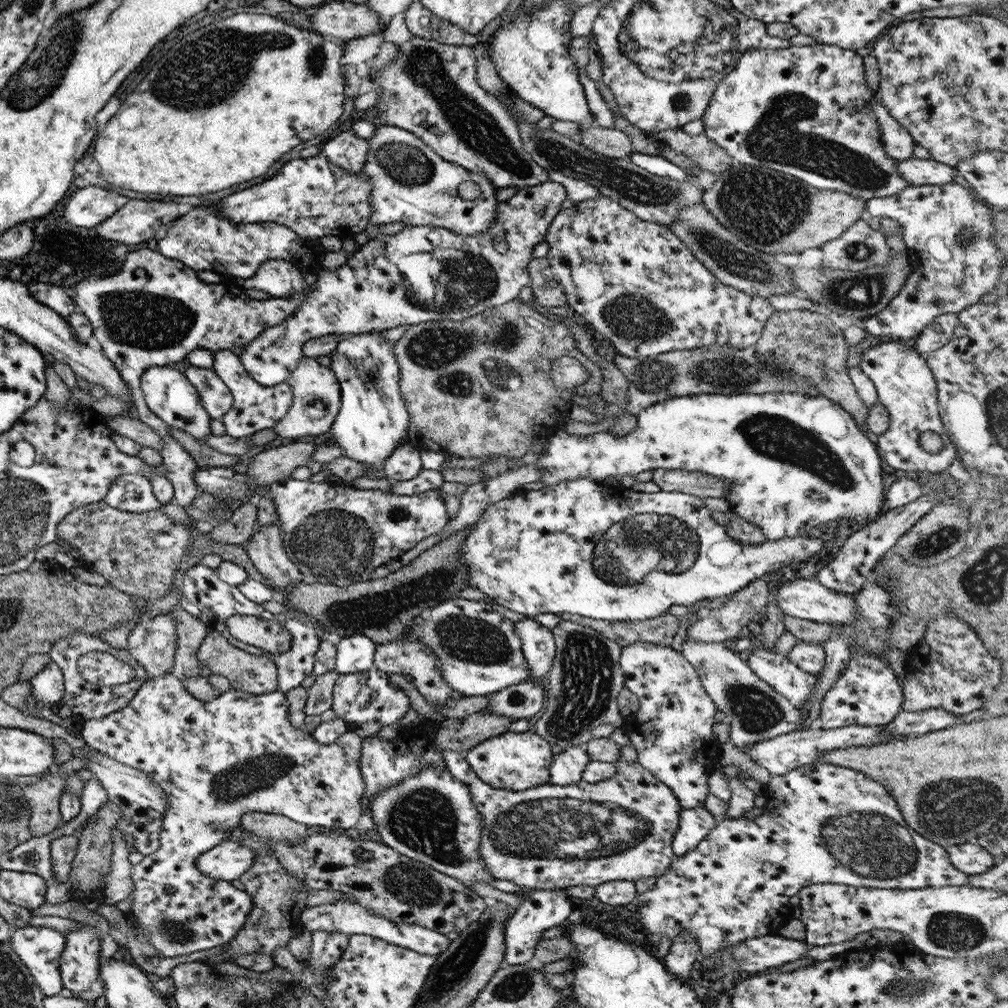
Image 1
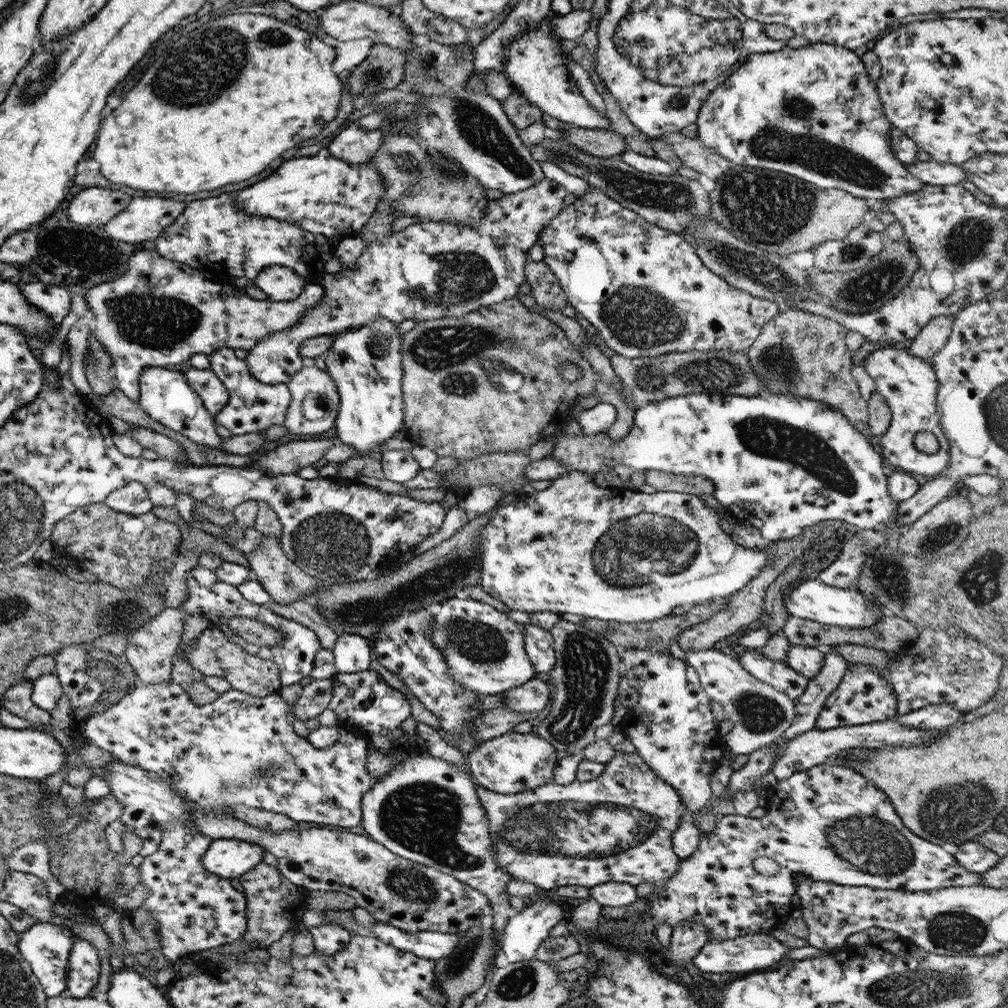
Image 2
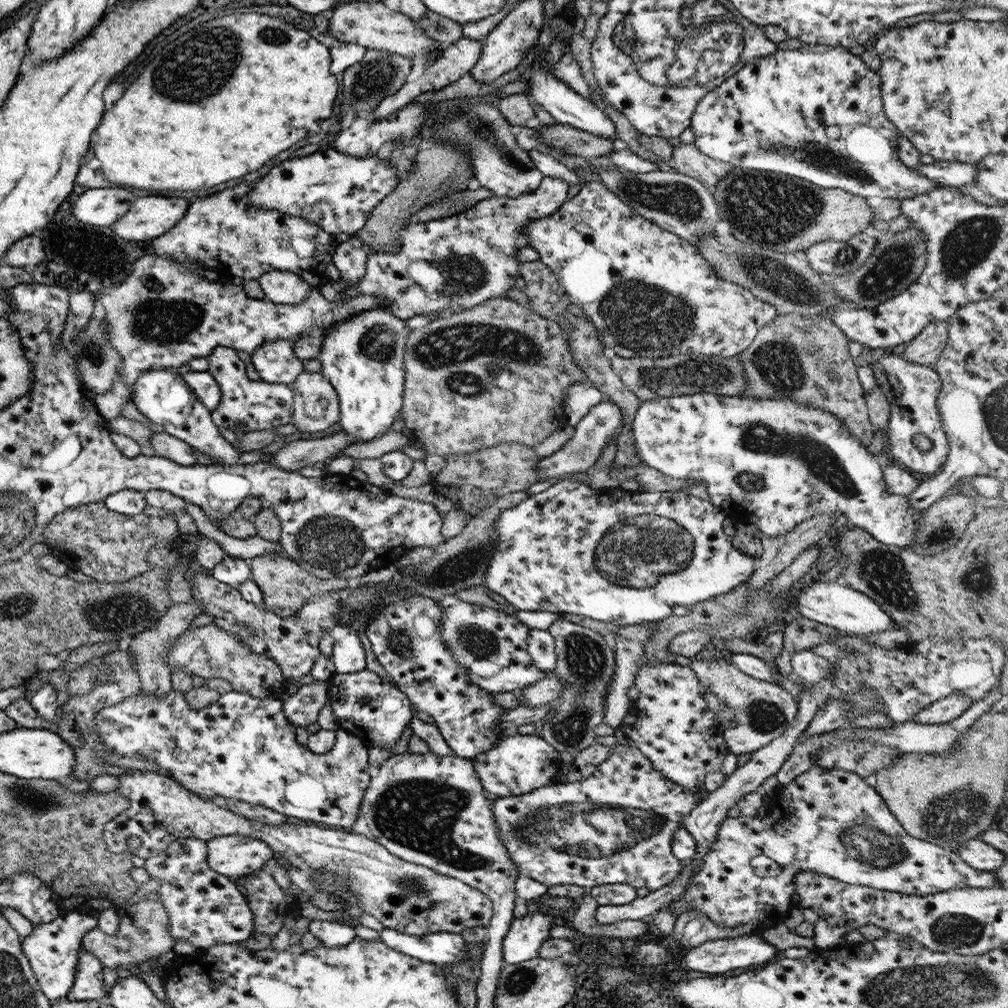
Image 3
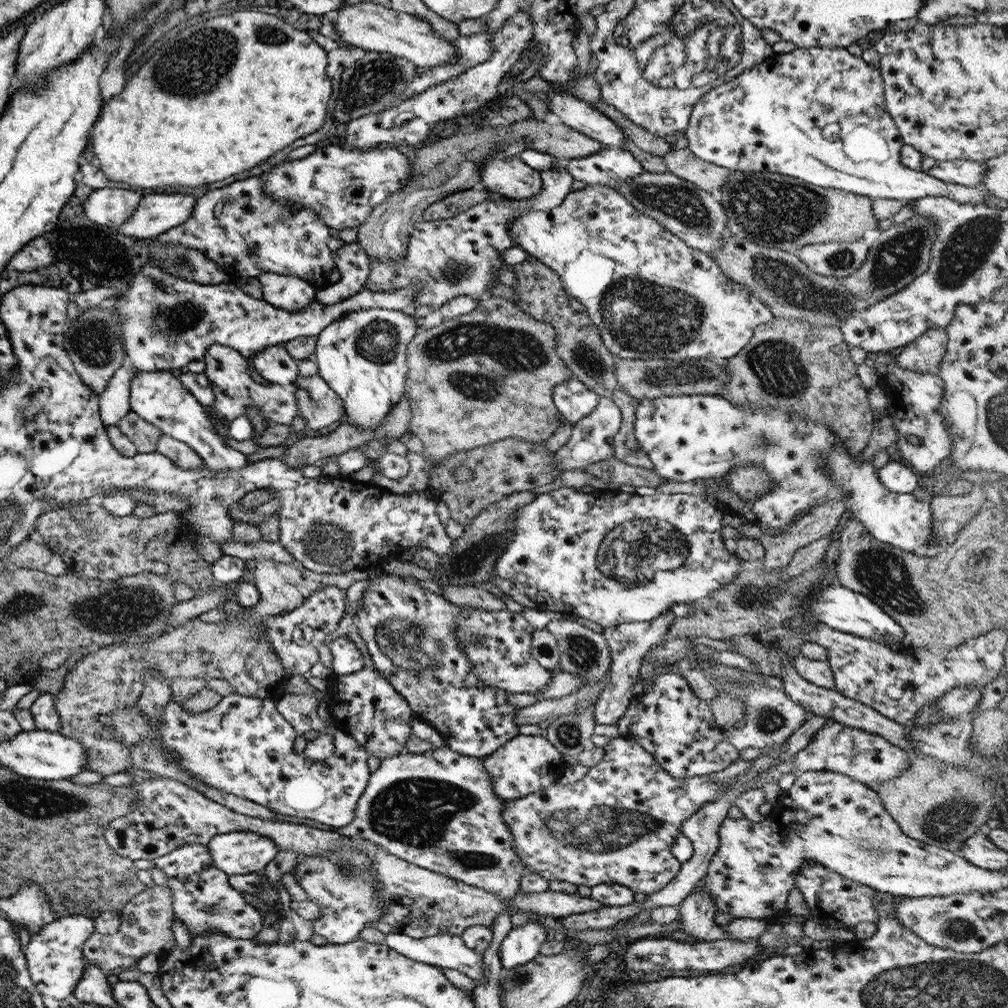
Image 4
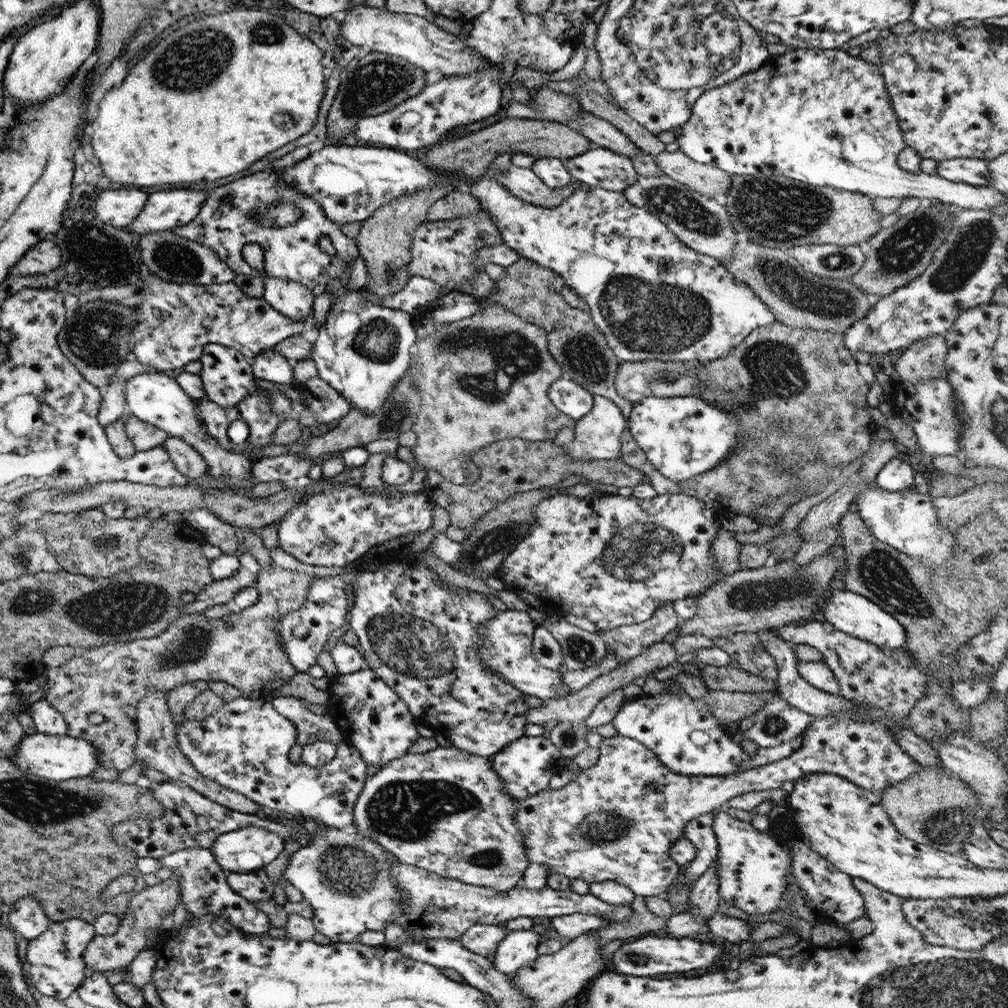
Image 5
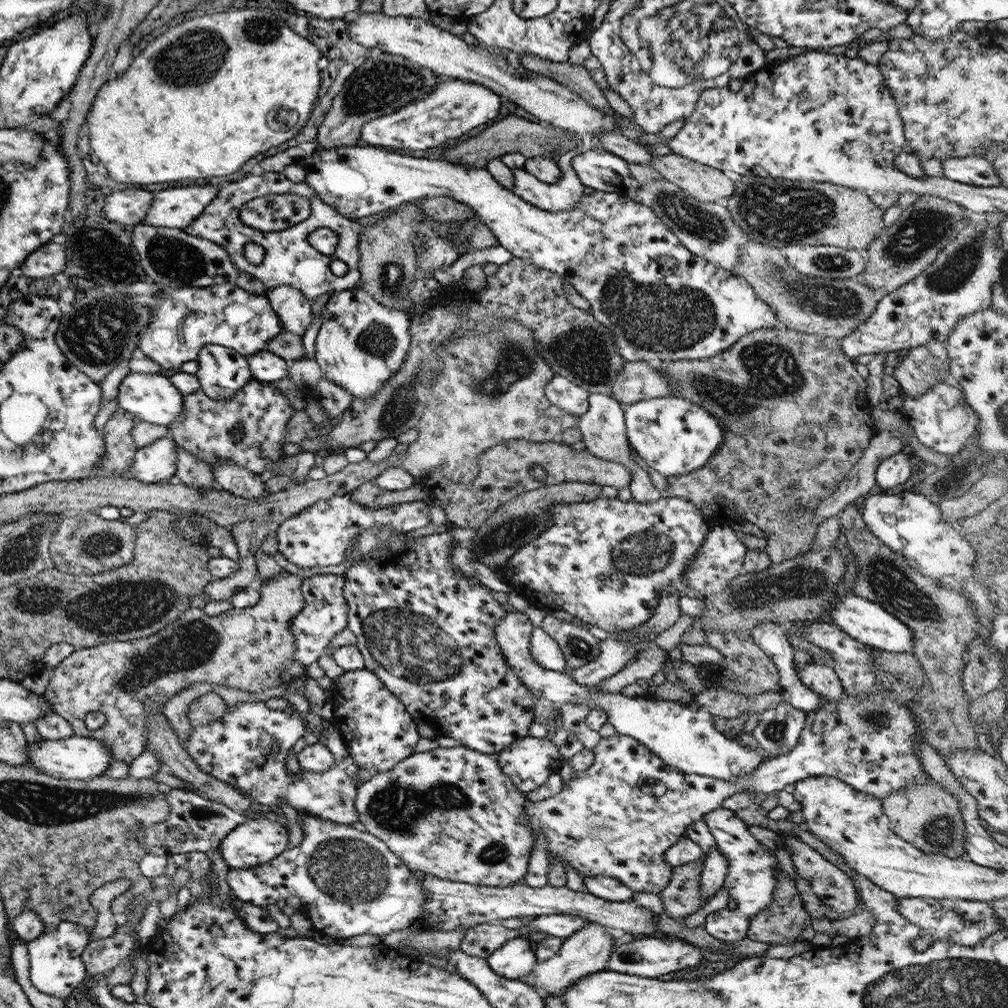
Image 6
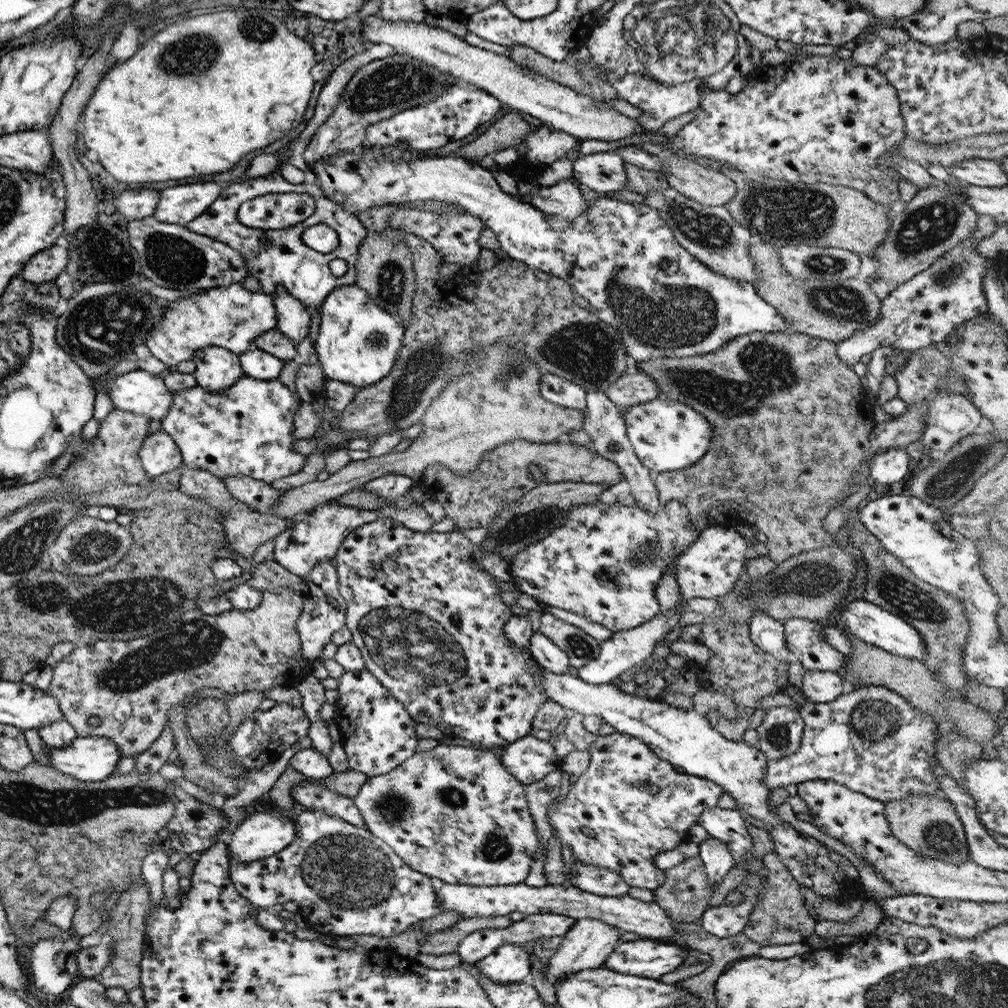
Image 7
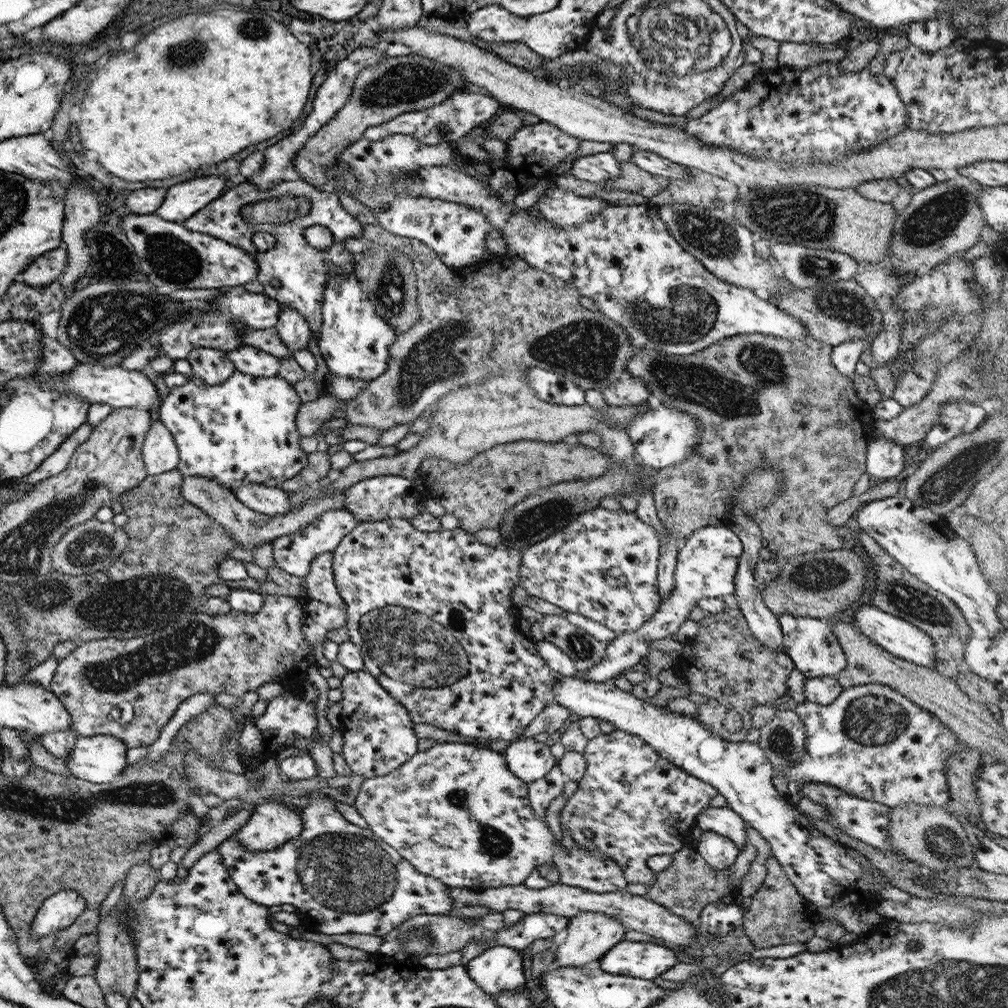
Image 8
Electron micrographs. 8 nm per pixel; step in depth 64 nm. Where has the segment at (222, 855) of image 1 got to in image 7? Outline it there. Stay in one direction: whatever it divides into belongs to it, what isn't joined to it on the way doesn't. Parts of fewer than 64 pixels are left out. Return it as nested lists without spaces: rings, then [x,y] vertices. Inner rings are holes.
[[[272,809],[262,812],[252,811],[235,827],[225,842],[226,852],[229,852],[229,856],[235,863],[249,863],[257,861],[259,858],[267,858],[267,856],[283,850],[296,837],[295,830],[297,828],[297,820],[285,816],[283,812],[280,812],[279,815]]]

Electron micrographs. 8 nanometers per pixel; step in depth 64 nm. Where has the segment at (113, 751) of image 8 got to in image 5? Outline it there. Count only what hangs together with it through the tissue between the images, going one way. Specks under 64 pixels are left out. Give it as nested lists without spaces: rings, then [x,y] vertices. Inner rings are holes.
[[[31,734],[23,736],[15,746],[15,753],[9,760],[25,774],[33,774],[39,778],[47,778],[50,781],[60,781],[87,777],[93,769],[99,767],[97,748],[93,748],[87,741],[81,741],[69,736],[48,736],[47,734]]]

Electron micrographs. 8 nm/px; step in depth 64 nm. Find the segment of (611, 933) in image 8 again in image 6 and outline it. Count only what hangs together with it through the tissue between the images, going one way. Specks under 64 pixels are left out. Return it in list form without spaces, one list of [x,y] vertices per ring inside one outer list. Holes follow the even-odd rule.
[[[590,921],[585,928],[581,928],[581,930],[577,930],[571,936],[563,939],[555,954],[543,959],[543,961],[537,961],[533,965],[530,972],[533,976],[531,988],[541,996],[543,1001],[549,996],[559,998],[579,978],[605,969],[611,950],[614,948],[613,936],[615,934],[610,934],[610,930],[603,925]]]

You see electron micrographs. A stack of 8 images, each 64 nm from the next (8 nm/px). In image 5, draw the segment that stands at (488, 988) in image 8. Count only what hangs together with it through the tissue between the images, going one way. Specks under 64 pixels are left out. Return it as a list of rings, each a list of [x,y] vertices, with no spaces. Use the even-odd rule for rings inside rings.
[[[529,929],[512,930],[497,943],[493,954],[493,968],[507,974],[515,974],[537,958],[539,934]]]

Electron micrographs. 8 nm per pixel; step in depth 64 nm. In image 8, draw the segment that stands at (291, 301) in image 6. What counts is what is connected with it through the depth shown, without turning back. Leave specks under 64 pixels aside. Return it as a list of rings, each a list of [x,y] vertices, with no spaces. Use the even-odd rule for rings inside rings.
[[[281,305],[274,329],[291,352],[297,349],[307,348],[307,340],[310,338],[309,325],[299,311],[295,311],[291,305]]]

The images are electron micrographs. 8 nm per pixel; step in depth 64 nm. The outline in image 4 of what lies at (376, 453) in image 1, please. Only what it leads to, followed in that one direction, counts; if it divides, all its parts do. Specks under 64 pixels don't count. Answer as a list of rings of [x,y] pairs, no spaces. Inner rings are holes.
[[[381,308],[349,310],[319,332],[311,358],[317,365],[317,375],[343,402],[345,416],[341,419],[349,426],[374,431],[399,402],[405,392],[405,351],[415,332],[417,327],[410,314]]]

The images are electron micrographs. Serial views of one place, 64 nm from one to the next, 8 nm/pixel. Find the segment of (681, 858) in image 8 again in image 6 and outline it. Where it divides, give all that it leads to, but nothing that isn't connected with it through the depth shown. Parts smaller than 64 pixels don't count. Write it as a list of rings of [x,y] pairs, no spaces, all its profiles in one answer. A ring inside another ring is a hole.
[[[689,862],[673,867],[672,876],[665,888],[658,893],[663,904],[664,915],[673,920],[683,920],[703,906],[699,898],[701,862]]]

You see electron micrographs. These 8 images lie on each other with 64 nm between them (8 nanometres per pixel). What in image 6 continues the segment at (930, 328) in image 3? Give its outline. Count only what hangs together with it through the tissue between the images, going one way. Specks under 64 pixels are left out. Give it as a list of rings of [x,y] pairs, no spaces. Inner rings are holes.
[[[931,339],[919,346],[915,346],[905,351],[907,355],[901,359],[893,371],[892,377],[897,380],[901,393],[914,398],[926,392],[935,383],[946,380],[948,372],[948,362],[944,341]]]

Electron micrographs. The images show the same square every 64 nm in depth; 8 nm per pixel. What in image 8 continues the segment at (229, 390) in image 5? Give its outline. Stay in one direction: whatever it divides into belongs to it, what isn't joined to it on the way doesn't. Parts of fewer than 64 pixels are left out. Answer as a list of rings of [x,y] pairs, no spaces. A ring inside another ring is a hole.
[[[194,348],[185,359],[191,365],[191,375],[206,386],[222,384],[236,371],[231,359],[216,348]]]

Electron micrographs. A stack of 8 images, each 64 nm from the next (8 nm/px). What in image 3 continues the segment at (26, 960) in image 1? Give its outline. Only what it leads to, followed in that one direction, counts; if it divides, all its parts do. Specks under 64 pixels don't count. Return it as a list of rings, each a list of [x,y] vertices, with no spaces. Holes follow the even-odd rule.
[[[63,912],[51,922],[32,925],[31,932],[21,938],[21,952],[28,960],[41,993],[49,1000],[65,997],[69,989],[71,989],[81,939],[83,939],[85,932],[96,926],[96,922],[97,918],[93,914]]]

